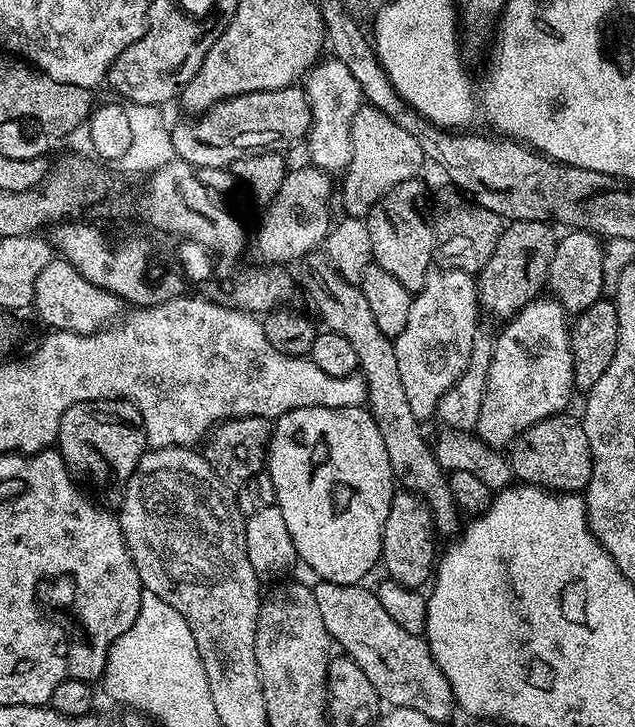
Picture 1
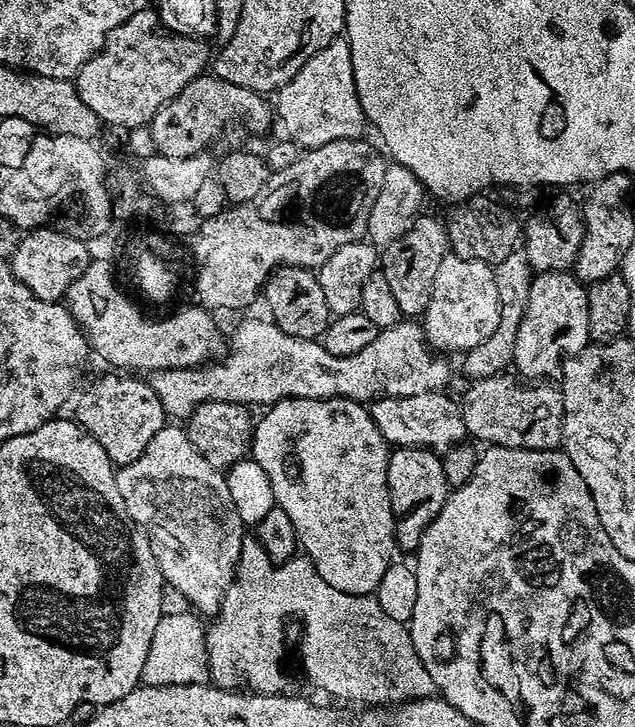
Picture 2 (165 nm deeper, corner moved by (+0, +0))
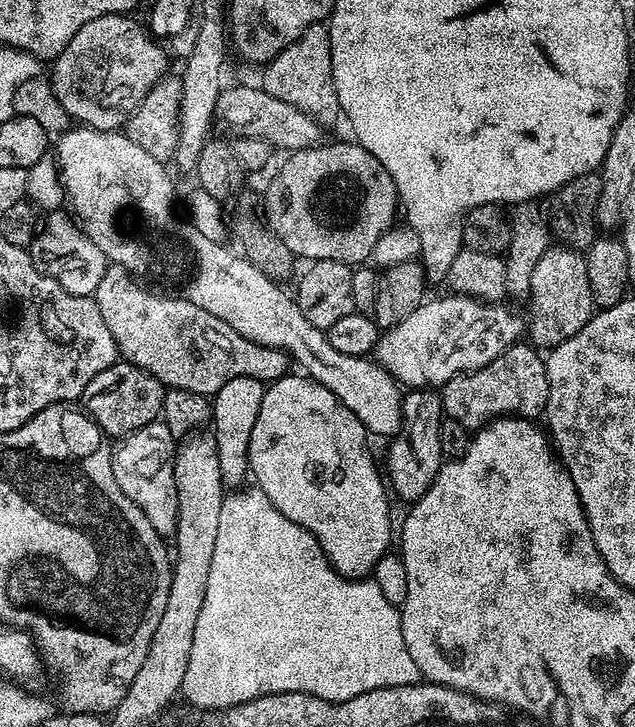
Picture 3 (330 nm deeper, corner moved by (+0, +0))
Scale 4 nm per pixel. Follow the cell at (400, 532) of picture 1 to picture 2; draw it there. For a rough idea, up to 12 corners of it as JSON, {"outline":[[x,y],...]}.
{"outline":[[393,447],[394,544],[415,553],[448,498],[440,456]]}

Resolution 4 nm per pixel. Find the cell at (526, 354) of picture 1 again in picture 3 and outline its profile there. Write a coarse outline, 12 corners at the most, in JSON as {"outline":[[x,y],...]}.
{"outline":[[549,247],[526,332],[548,350],[594,315],[583,255]]}

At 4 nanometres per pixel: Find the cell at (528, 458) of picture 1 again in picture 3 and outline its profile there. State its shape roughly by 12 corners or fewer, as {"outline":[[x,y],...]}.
{"outline":[[517,342],[442,385],[442,412],[479,430],[548,407],[545,357]]}

